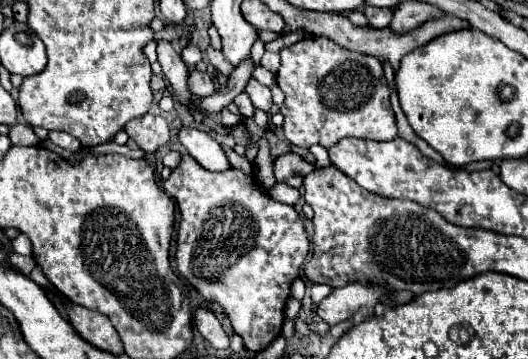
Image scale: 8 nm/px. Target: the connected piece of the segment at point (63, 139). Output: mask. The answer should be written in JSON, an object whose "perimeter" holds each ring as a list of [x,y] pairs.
{"perimeter":[[[51,131],[51,133],[49,133],[49,139],[51,139],[57,147],[63,147],[63,149],[67,149],[67,151],[71,151],[71,153],[81,151],[81,143],[79,143],[73,135],[69,135],[69,133]]]}

